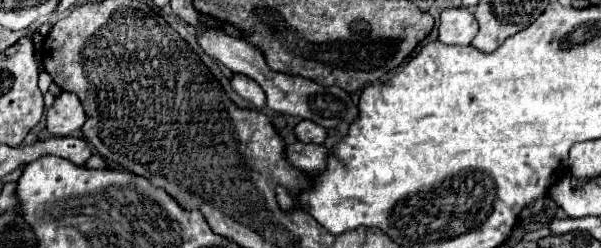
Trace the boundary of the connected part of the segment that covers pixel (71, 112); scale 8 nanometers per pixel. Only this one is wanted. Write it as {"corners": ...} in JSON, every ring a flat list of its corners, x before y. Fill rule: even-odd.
{"corners":[[61,92,61,96,55,98,53,106,47,110,47,130,49,130,49,134,69,136,75,130,81,130,83,124,85,124,85,112,83,112,81,100,73,92]]}

